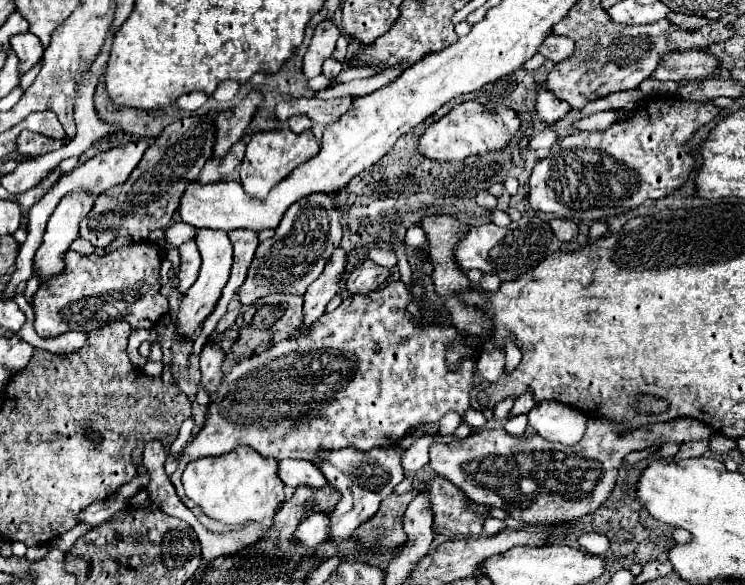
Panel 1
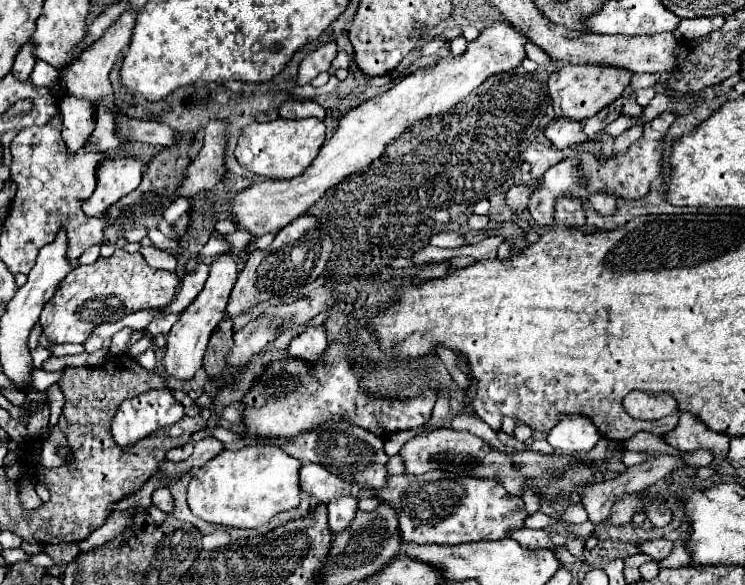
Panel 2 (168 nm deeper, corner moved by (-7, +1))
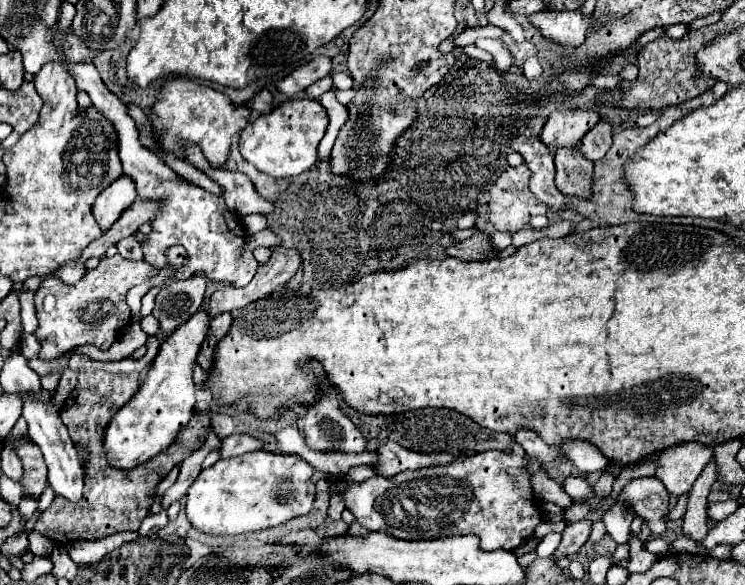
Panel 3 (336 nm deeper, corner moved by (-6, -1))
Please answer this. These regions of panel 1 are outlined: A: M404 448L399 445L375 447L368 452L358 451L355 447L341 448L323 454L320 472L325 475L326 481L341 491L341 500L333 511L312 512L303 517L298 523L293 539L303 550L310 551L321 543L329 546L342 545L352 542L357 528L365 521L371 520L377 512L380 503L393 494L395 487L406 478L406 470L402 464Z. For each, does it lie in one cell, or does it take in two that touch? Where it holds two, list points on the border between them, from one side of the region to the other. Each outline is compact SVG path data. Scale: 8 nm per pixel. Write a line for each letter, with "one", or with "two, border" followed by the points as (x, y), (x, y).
A: two, border (327, 512), (328, 534), (325, 537), (326, 542)

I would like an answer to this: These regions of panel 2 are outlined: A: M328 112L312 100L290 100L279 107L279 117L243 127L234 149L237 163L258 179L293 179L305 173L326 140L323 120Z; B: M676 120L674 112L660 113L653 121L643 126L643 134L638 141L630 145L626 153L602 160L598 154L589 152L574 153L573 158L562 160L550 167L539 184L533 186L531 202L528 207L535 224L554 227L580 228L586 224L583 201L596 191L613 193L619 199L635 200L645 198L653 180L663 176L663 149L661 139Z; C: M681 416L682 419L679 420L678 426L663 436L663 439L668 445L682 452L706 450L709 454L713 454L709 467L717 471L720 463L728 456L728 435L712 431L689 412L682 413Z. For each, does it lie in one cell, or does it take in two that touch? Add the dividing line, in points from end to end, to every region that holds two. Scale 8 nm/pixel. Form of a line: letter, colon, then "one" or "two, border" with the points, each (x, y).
A: two, border (279, 116), (284, 118), (315, 116), (322, 120)
B: two, border (582, 202), (577, 197), (561, 194), (555, 200), (553, 206), (553, 221), (555, 224)
C: one

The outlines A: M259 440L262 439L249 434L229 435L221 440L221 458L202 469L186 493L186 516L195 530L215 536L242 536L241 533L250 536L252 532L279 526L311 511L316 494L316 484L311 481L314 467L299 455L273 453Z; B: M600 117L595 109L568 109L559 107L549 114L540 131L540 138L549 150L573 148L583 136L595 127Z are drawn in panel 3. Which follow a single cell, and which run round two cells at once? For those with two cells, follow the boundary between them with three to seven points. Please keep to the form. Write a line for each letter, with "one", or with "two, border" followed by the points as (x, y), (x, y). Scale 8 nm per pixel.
A: two, border (265, 448), (243, 453), (221, 458)
B: one

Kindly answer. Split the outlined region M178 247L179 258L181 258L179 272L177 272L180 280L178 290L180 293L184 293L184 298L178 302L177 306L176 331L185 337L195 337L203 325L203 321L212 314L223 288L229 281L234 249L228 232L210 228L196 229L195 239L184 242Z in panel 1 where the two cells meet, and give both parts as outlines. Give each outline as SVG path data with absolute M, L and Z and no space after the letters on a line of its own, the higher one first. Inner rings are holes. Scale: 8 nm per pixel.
M210 228L196 229L195 244L201 255L201 266L197 281L191 285L184 293L182 301L178 302L178 313L176 315L178 325L176 331L185 337L195 337L203 321L212 314L216 307L223 288L227 285L230 278L230 271L233 263L234 249L229 239L228 232Z
M194 240L184 242L178 247L179 258L181 258L179 260L179 272L177 272L177 277L180 280L178 290L180 293L185 293L197 281L202 260Z

